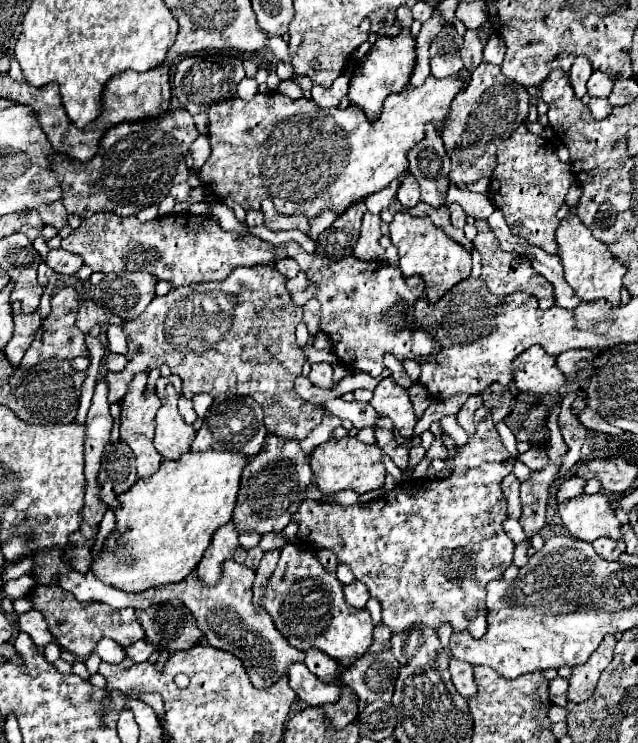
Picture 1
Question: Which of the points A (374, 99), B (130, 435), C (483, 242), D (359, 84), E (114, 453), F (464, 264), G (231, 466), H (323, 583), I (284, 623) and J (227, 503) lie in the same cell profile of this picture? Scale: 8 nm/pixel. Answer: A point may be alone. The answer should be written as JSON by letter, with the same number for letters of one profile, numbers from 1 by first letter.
{"A":1,"B":2,"C":3,"D":1,"E":4,"F":5,"G":6,"H":7,"I":7,"J":6}

